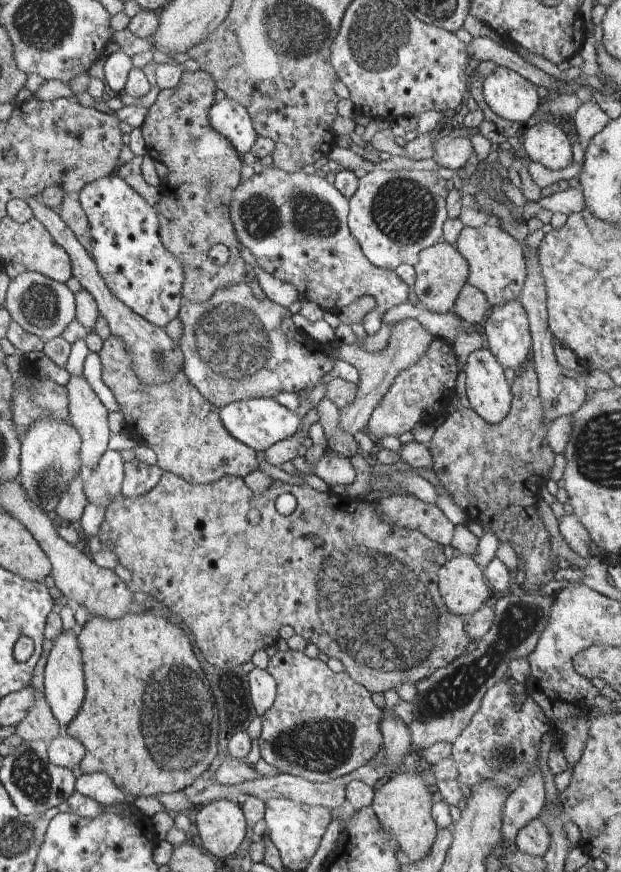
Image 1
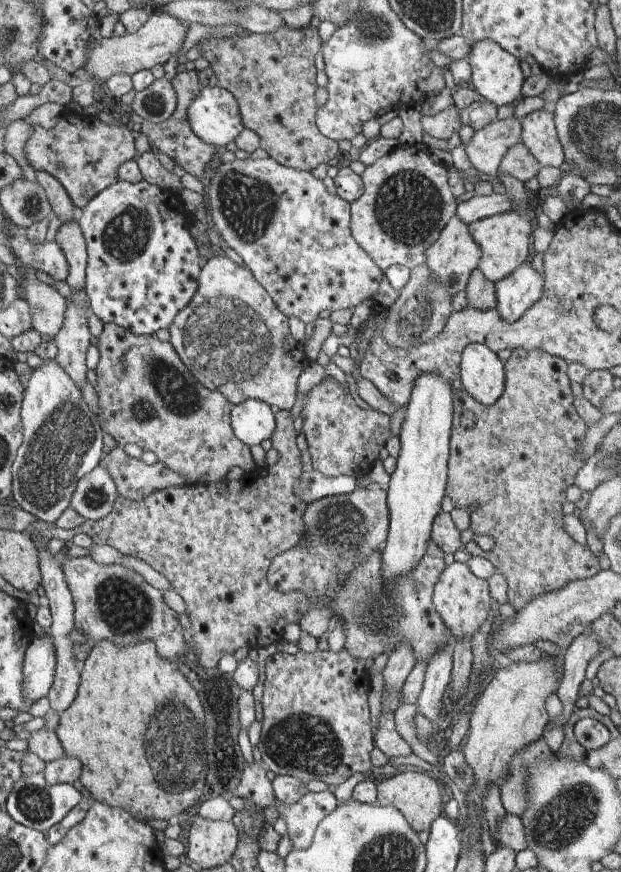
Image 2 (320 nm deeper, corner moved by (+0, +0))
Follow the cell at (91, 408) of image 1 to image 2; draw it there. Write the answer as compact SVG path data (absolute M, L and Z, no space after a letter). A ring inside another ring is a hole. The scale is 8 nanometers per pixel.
M84 290L71 291L71 298L66 300L63 324L52 342L57 348L55 362L67 372L67 376L80 390L86 382L85 353L89 345L87 318L89 304Z

